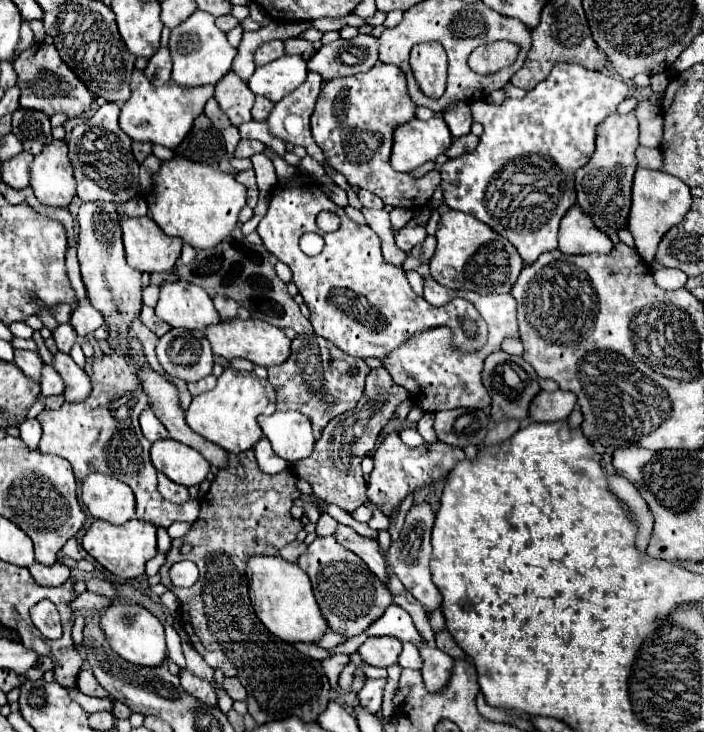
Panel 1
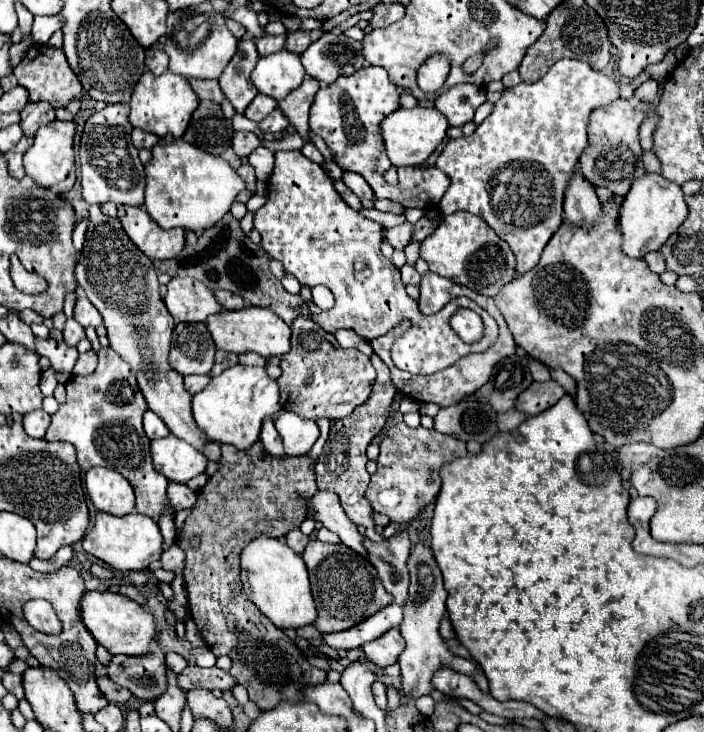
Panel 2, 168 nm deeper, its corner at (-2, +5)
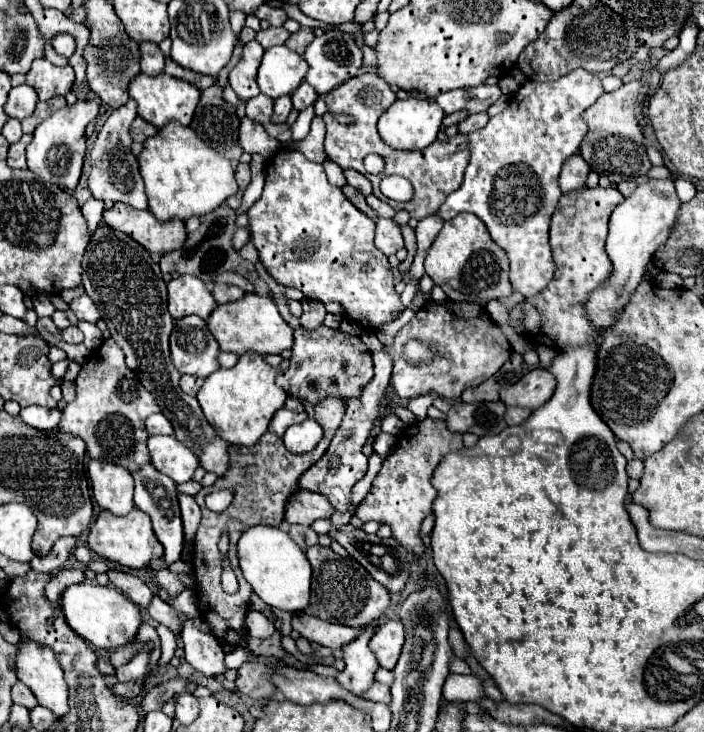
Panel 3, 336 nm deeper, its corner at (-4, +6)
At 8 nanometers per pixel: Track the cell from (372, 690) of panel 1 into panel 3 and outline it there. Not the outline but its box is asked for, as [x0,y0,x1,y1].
[362,682,390,704]

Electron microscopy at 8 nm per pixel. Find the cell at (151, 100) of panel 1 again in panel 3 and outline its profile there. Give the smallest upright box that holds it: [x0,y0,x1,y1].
[128,72,200,128]

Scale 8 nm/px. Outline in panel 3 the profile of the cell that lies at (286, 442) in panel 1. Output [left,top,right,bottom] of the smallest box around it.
[282,418,322,454]

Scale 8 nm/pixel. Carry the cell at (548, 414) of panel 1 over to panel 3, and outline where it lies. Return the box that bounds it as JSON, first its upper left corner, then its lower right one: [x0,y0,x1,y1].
[500,368,556,410]

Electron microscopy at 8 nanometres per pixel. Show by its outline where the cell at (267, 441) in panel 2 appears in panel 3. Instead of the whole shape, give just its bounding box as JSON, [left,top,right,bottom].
[270,408,308,436]

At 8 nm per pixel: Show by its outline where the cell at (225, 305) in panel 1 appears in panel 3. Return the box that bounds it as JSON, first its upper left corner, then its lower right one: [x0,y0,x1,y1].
[212,284,244,304]

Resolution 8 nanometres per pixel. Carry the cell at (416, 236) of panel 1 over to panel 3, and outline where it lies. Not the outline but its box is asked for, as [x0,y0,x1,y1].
[374,218,404,256]

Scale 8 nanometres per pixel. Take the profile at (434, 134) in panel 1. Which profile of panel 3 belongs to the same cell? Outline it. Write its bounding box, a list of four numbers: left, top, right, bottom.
[378,96,444,150]

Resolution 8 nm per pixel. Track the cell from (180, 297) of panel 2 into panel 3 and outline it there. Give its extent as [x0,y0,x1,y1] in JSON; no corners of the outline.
[168,276,216,318]

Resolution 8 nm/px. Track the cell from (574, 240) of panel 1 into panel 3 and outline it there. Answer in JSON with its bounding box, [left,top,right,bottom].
[560,154,590,192]

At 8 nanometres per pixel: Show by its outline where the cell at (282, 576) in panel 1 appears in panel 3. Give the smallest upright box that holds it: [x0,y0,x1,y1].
[238,526,310,612]

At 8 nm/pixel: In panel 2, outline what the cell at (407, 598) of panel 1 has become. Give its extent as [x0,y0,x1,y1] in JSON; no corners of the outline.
[364,531,410,605]

